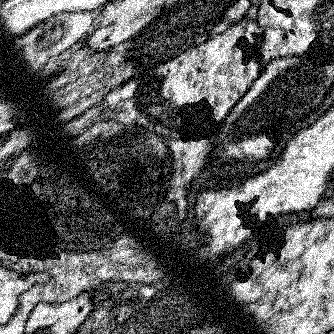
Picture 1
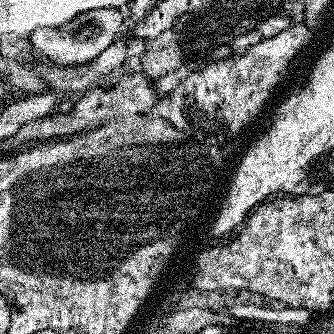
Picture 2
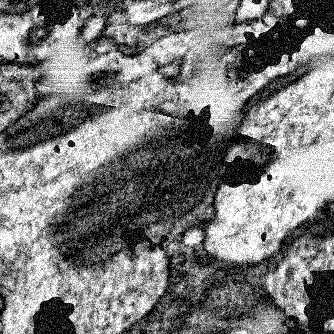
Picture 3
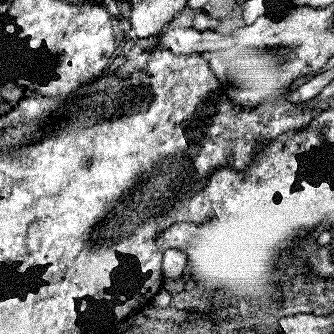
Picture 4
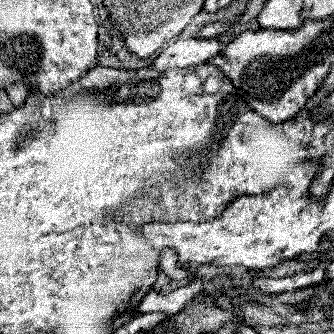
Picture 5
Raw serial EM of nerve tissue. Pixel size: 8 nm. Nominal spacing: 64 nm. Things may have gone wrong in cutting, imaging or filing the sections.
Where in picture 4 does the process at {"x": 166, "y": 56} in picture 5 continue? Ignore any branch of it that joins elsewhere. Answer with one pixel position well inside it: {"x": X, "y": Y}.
{"x": 181, "y": 42}

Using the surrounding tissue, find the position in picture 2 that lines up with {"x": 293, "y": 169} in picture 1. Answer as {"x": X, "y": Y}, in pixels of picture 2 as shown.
{"x": 285, "y": 150}

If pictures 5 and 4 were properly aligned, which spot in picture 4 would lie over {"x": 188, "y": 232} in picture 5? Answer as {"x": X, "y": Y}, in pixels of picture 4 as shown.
{"x": 192, "y": 239}

